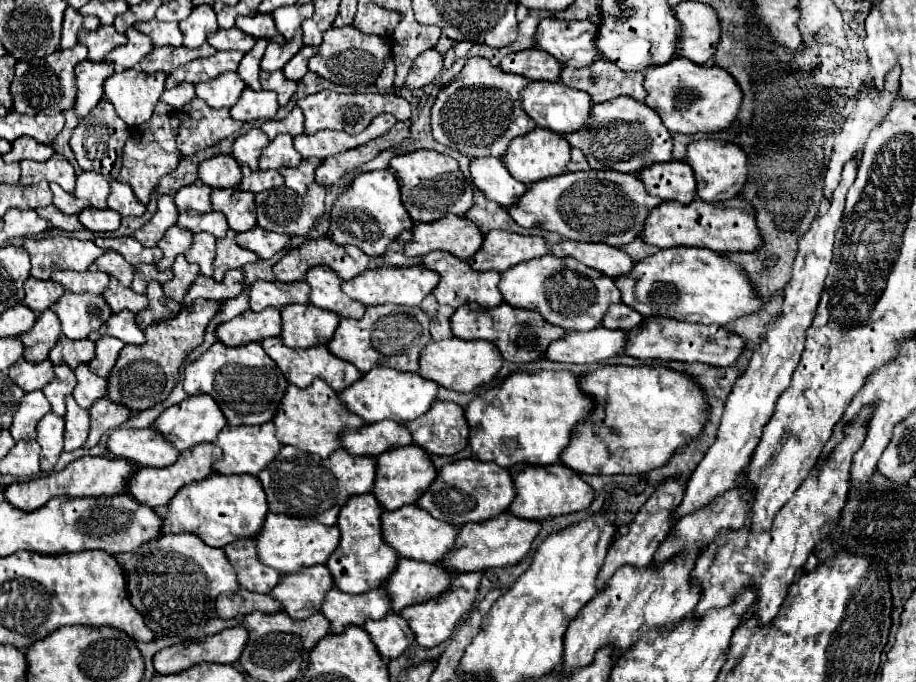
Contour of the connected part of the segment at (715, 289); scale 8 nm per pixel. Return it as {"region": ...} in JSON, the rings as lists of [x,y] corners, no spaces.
{"region":[[[678,246],[678,248],[668,248],[660,250],[638,264],[628,274],[620,274],[616,280],[616,288],[622,294],[622,302],[630,306],[632,310],[640,312],[642,316],[668,316],[674,320],[684,320],[684,322],[700,322],[700,324],[718,324],[724,326],[730,320],[736,320],[740,316],[748,316],[756,312],[762,304],[762,300],[756,296],[754,286],[748,282],[744,270],[736,264],[732,264],[728,258],[706,250],[706,248],[688,248],[688,246]]]}

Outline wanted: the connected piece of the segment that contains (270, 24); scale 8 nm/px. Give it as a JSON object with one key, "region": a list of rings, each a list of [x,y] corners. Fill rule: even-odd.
{"region":[[[256,14],[256,16],[238,16],[236,18],[236,26],[254,36],[254,38],[268,38],[272,42],[278,42],[278,44],[284,44],[284,36],[276,30],[276,24],[274,24],[274,18],[272,14]]]}

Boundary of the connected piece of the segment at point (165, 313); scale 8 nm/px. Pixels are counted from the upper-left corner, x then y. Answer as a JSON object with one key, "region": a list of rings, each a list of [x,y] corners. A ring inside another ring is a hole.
{"region":[[[158,282],[148,284],[146,296],[148,296],[148,308],[144,308],[140,314],[136,314],[136,322],[138,322],[140,330],[146,330],[150,324],[154,324],[162,318],[174,316],[178,312],[178,304],[164,296],[162,286]]]}

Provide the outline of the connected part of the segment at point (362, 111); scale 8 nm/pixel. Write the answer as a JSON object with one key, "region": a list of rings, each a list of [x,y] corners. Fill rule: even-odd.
{"region":[[[322,90],[318,94],[310,94],[302,100],[298,100],[298,106],[302,108],[306,116],[304,132],[314,134],[318,130],[342,130],[348,134],[362,132],[378,114],[390,112],[396,120],[410,120],[410,104],[396,96],[396,94],[338,94],[334,90]]]}

